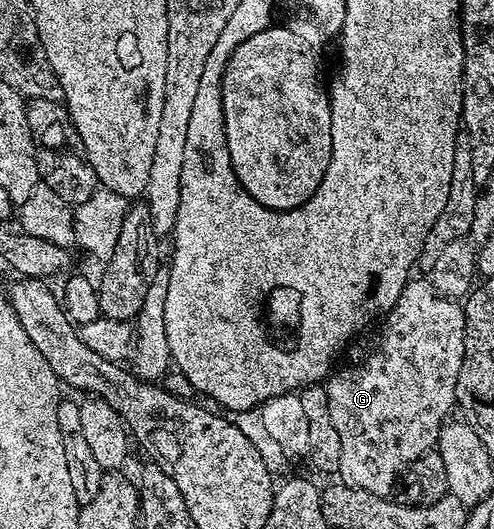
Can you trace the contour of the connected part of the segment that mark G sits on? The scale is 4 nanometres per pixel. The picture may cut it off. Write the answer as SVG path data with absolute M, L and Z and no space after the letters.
M411 279L377 328L379 330L367 341L367 349L356 344L356 357L349 358L343 366L340 364L326 378L325 388L329 419L341 443L338 476L342 484L383 499L394 485L396 488L397 478L408 465L436 448L439 428L448 420L447 412L456 408L455 388L463 358L465 319L458 300L439 296L430 280Z

